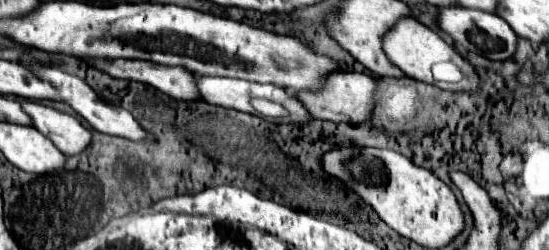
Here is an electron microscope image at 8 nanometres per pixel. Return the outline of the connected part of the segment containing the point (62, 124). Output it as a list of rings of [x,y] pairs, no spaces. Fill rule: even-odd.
[[[21,99],[19,103],[21,109],[33,119],[33,127],[47,135],[47,139],[51,139],[61,153],[77,155],[89,145],[89,129],[85,129],[73,115],[61,113],[53,107],[39,105],[27,99]]]

